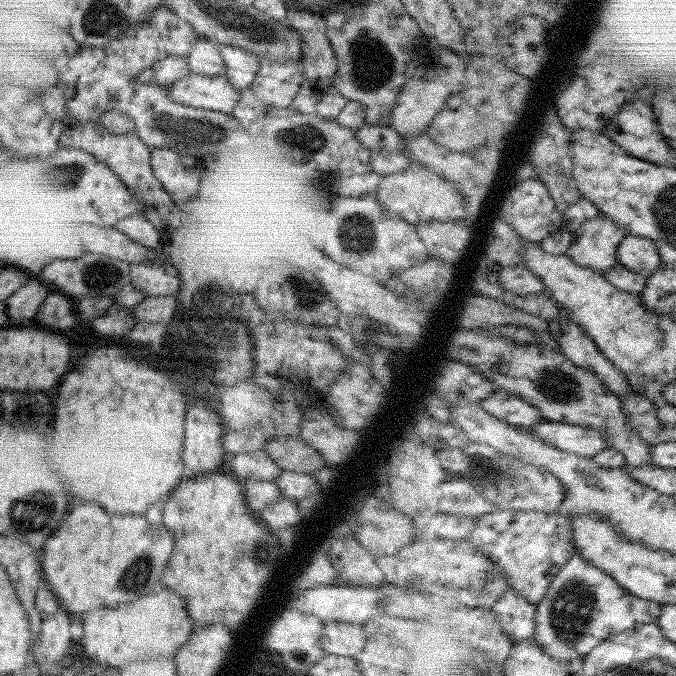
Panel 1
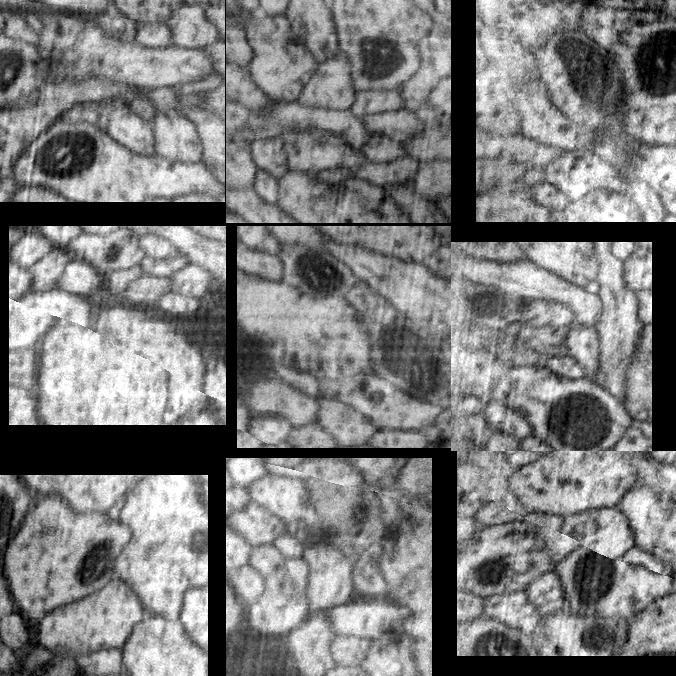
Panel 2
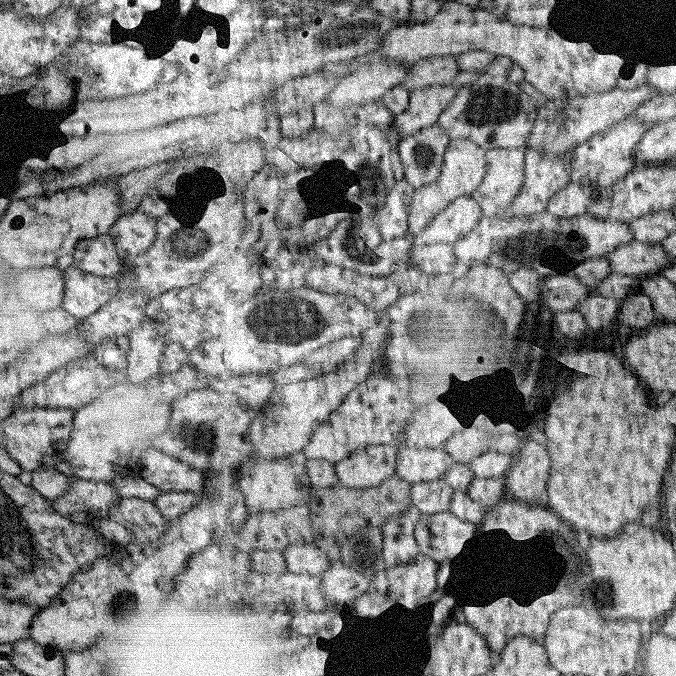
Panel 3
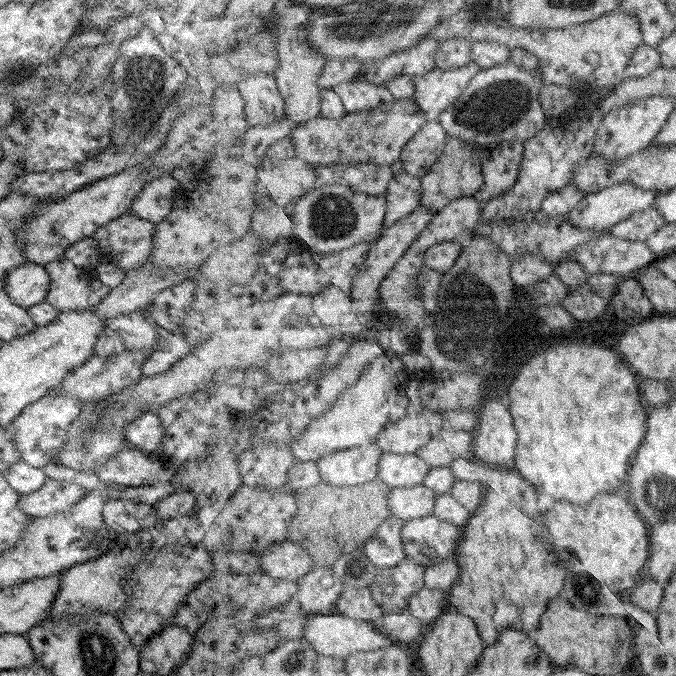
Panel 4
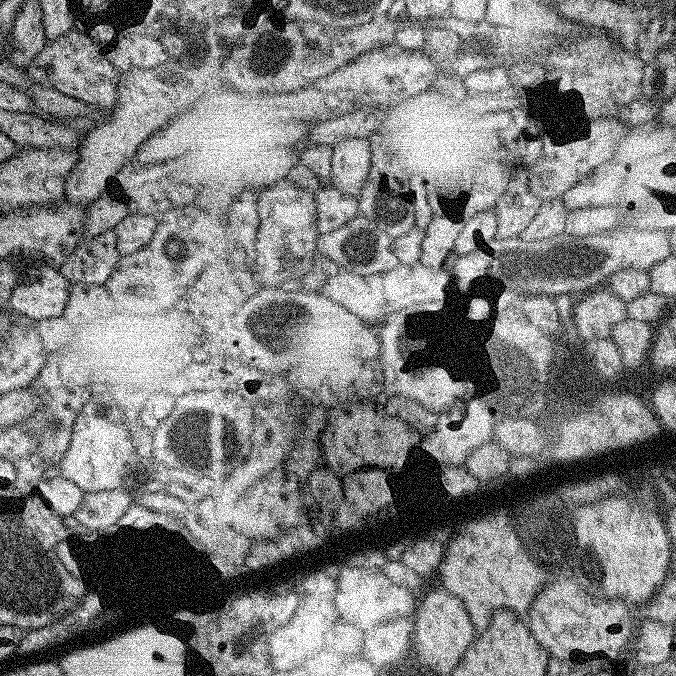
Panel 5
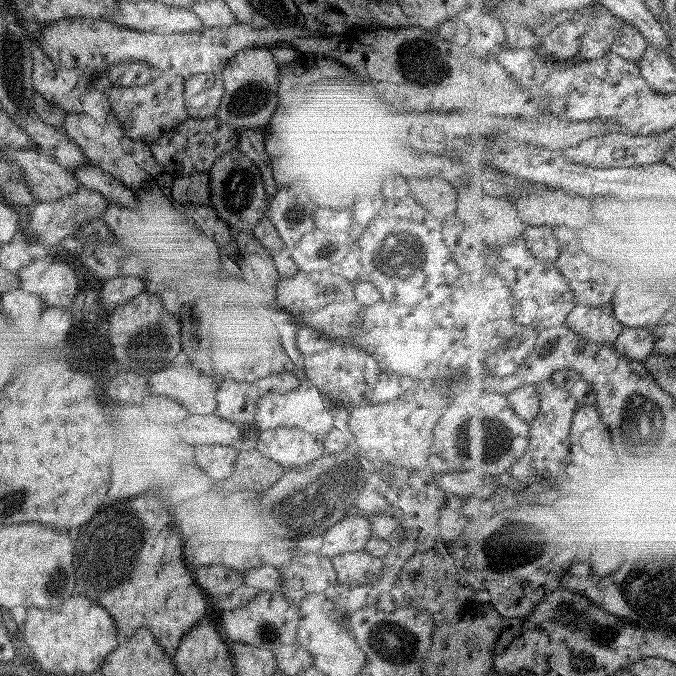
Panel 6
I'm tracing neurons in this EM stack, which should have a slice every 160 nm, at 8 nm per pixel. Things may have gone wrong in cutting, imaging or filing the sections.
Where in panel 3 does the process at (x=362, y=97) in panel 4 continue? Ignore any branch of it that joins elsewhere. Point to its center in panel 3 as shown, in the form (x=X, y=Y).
(x=366, y=170)

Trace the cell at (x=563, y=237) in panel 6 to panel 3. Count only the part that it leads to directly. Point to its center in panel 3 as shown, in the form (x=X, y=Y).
(x=97, y=256)

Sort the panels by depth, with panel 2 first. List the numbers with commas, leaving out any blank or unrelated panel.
2, 1, 4, 3, 5, 6

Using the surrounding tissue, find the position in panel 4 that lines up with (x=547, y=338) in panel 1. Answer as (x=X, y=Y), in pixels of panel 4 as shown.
(x=110, y=365)

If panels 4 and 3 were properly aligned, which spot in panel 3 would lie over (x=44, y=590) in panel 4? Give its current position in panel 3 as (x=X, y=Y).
(x=47, y=588)

